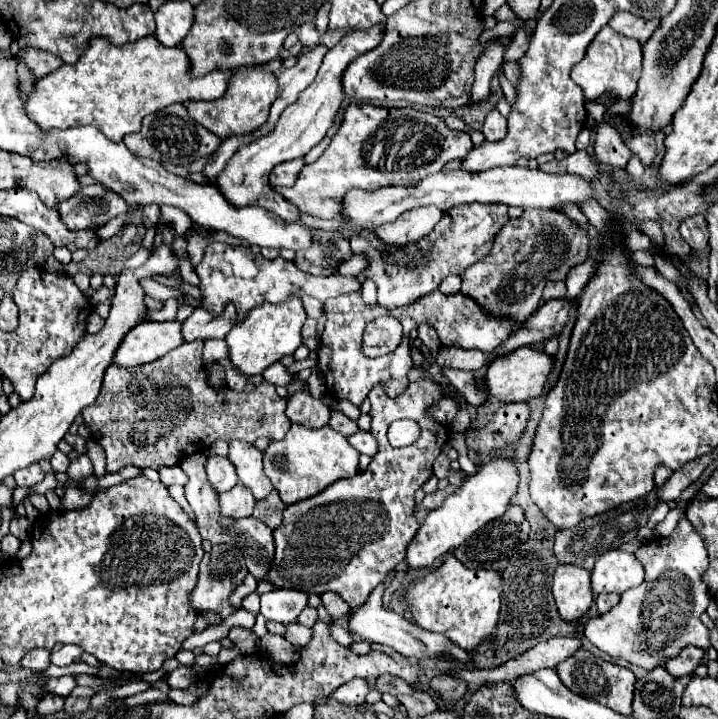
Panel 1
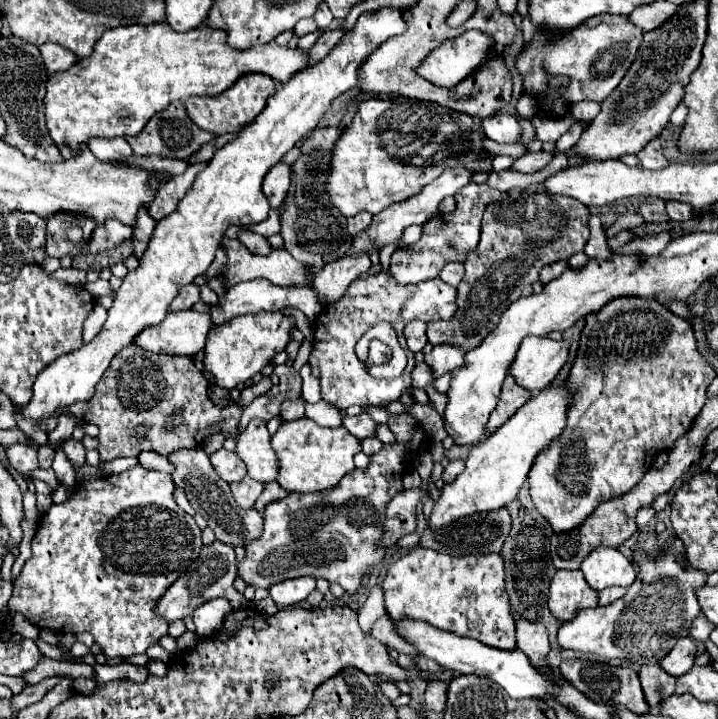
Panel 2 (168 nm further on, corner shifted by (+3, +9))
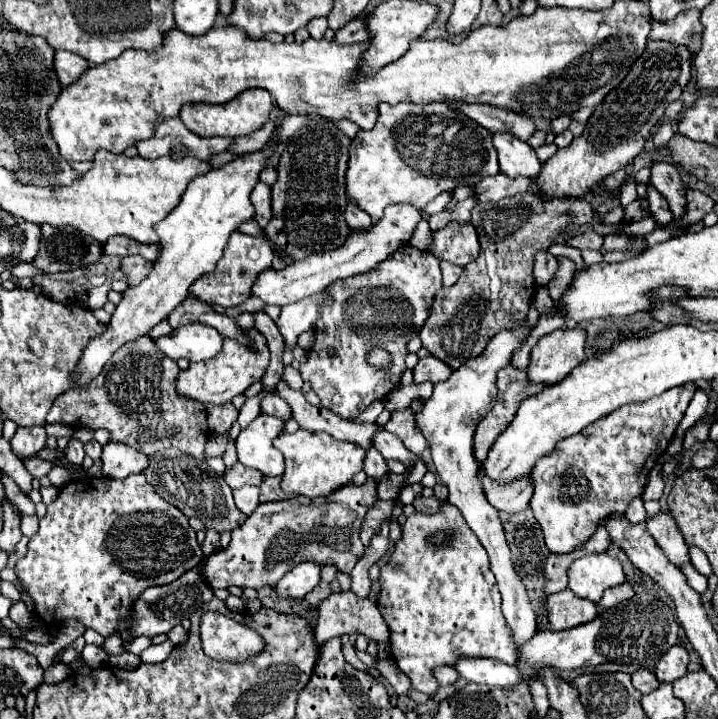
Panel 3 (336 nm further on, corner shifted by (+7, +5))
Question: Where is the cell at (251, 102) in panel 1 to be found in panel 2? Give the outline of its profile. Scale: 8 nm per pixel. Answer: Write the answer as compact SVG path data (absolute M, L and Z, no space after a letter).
M249 73L239 77L231 89L223 91L215 97L189 97L185 101L187 115L201 127L215 135L223 133L239 133L243 125L249 125L267 105L267 99L275 93L275 81L271 77L265 77L261 73Z

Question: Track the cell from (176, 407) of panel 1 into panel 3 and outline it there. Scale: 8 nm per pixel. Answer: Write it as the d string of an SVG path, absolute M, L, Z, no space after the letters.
M137 337L117 349L113 357L105 363L105 369L89 381L89 385L69 389L61 393L47 415L47 423L63 423L63 425L87 425L87 427L103 427L111 433L111 441L123 441L145 455L153 455L161 449L175 447L187 455L197 459L205 459L205 443L209 437L205 407L199 401L189 401L175 393L175 379L179 375L179 367L173 359L155 351L151 337Z

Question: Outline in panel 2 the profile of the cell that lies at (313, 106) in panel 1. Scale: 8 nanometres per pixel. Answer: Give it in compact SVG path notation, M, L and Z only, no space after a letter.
M383 7L363 13L355 27L343 35L331 53L327 53L313 67L297 71L291 81L281 85L275 95L269 97L267 107L253 123L249 123L249 127L241 129L233 141L215 151L209 165L197 175L195 183L181 199L177 211L155 225L139 267L129 271L121 287L115 291L113 307L109 309L103 329L91 343L57 357L37 375L31 401L19 409L27 421L43 425L47 419L57 417L63 407L77 401L89 401L113 355L127 347L133 337L141 333L141 329L161 323L171 301L177 297L177 291L207 271L227 227L255 225L267 219L269 201L261 189L265 173L321 123L333 99L357 85L357 69L365 57L371 55L385 39L403 31L405 19L401 9Z

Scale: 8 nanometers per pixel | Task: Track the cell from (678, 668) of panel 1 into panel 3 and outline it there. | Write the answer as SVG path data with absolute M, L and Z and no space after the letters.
M675 645L673 649L669 649L669 653L665 653L665 657L661 657L661 661L655 665L653 671L659 681L671 683L687 673L687 663L689 653L681 645Z

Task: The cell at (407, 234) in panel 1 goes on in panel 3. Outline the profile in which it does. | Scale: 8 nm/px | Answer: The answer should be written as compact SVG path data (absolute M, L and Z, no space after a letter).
M327 291L315 293L309 299L285 305L281 309L279 319L275 321L275 325L279 327L279 333L285 341L285 353L283 353L283 363L291 365L293 361L293 349L297 347L297 337L303 331L309 331L315 327L315 321L319 317L319 303L329 297Z

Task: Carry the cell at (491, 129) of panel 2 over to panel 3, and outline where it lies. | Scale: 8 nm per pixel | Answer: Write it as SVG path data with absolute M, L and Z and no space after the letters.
M495 133L493 135L495 149L499 153L501 173L507 177L537 177L541 171L541 161L537 153L521 139L511 133Z

